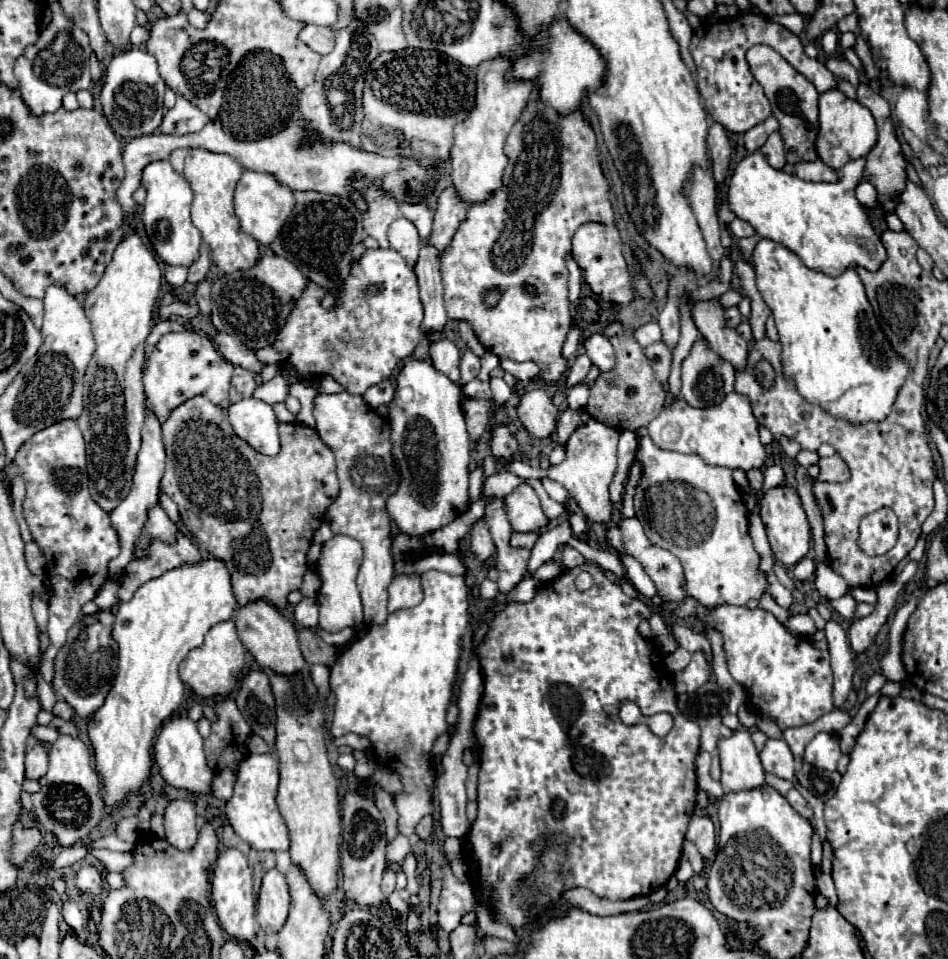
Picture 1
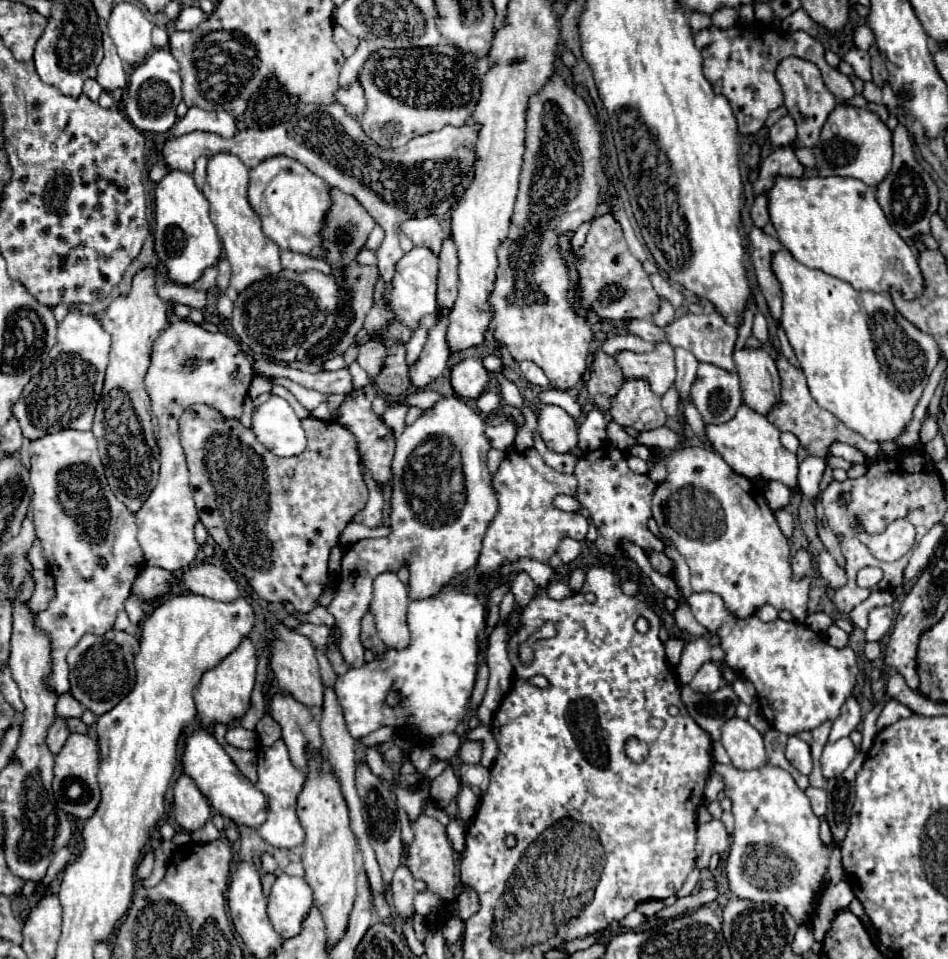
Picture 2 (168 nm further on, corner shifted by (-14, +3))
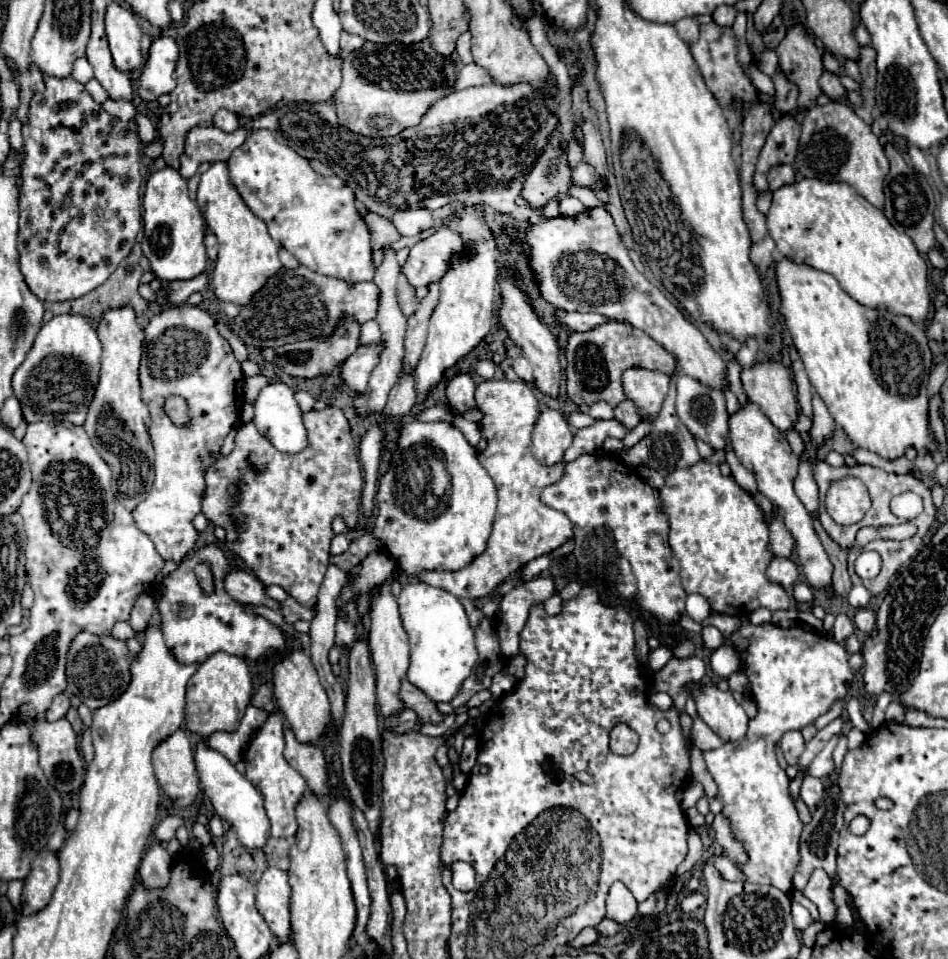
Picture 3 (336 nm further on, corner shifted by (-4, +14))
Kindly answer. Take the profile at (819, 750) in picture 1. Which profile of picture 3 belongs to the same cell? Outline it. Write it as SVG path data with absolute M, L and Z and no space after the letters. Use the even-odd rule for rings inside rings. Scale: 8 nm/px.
M837 735L835 737L831 737L831 741L825 745L825 749L811 761L811 765L809 765L809 775L813 775L813 777L827 777L831 771L833 771L833 749L835 749L835 745L837 745Z

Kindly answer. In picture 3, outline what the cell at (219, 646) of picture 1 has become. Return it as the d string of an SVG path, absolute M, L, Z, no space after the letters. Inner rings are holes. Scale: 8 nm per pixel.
M223 651L213 653L205 659L197 673L187 683L187 703L185 703L185 723L187 729L209 737L215 731L235 731L247 705L251 699L251 675L247 661L237 655L229 655Z

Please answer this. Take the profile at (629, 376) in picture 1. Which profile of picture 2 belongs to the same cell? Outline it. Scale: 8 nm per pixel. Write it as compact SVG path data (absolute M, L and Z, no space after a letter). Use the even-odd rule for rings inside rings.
M625 380L623 388L611 400L611 416L619 426L631 426L637 432L665 426L667 418L645 380Z

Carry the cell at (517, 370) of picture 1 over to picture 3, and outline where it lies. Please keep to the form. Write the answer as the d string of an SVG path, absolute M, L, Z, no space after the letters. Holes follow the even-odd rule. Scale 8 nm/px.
M517 357L515 361L513 361L513 369L515 369L515 373L523 379L523 381L533 381L533 369L531 369L531 365L529 365L529 361L525 359L525 357Z

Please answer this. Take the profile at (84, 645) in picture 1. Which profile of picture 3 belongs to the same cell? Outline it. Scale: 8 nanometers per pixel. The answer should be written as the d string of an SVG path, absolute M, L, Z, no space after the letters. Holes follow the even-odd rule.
M81 631L73 637L67 653L67 691L79 697L91 711L117 699L129 685L129 649L127 643L111 635L93 635Z

